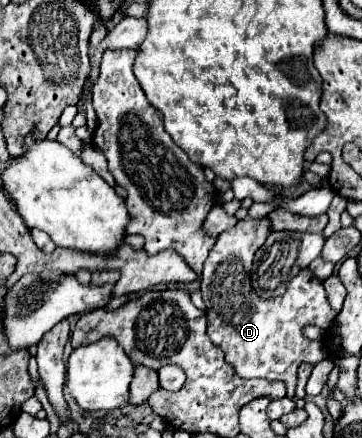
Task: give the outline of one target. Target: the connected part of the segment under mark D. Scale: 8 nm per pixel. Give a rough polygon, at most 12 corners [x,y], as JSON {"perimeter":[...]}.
{"perimeter":[[268,217],[218,235],[200,291],[208,337],[244,379],[284,381],[326,359],[322,281],[302,269],[284,295],[250,283]]}

